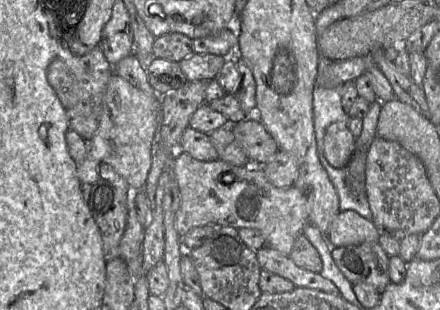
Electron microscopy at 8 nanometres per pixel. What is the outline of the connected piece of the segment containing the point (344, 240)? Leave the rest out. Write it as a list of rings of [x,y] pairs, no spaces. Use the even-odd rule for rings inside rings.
[[[341,211],[332,221],[326,239],[332,247],[378,242],[381,231],[372,220],[355,211]]]

